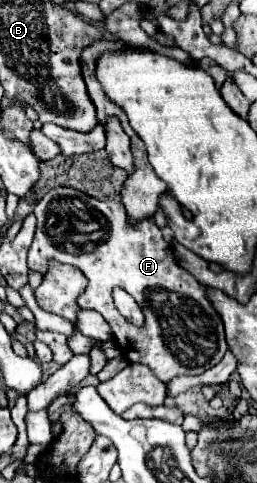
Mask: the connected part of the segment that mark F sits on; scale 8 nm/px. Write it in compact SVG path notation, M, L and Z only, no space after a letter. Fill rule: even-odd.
M72 187L50 189L40 201L36 201L34 215L38 223L34 241L28 249L28 267L38 273L46 273L50 259L58 259L60 263L78 267L88 279L88 287L84 295L78 297L78 305L82 309L94 309L102 313L102 317L112 325L116 337L114 341L118 343L120 351L126 355L128 361L148 365L156 373L156 377L164 383L168 383L178 375L200 375L202 371L220 363L220 359L228 351L220 315L206 299L204 287L184 267L178 265L172 247L162 239L162 233L152 219L132 227L126 223L126 213L120 201L100 201ZM114 287L122 287L136 299L146 317L142 327L134 327L120 317L112 301Z

